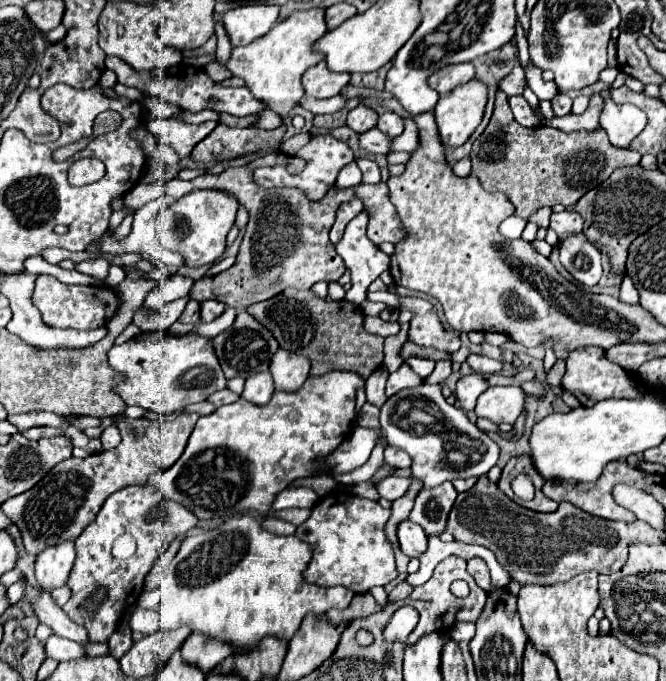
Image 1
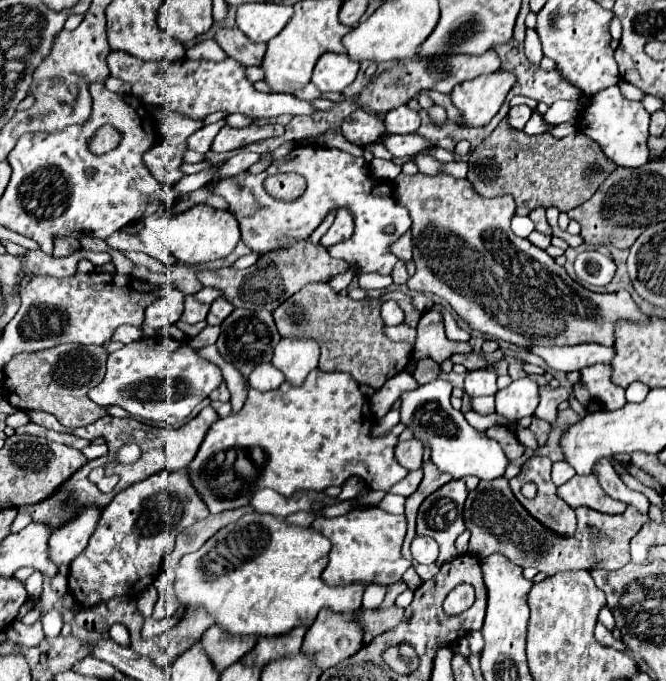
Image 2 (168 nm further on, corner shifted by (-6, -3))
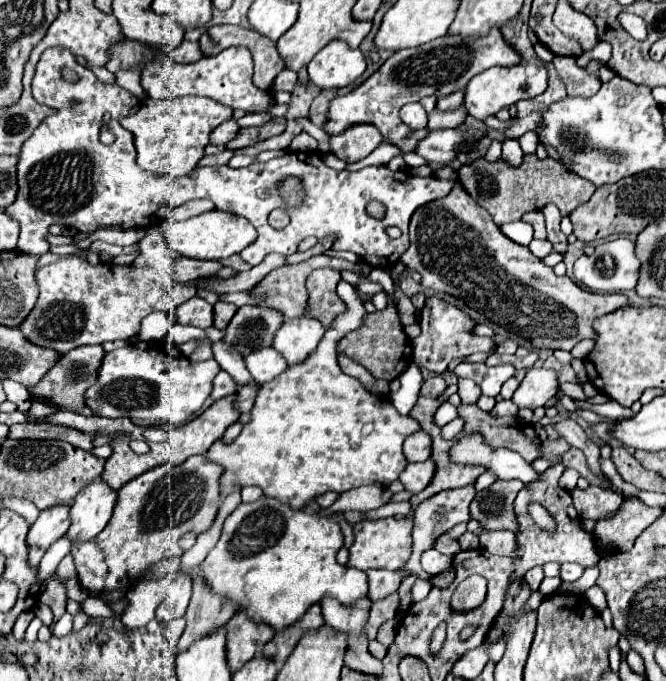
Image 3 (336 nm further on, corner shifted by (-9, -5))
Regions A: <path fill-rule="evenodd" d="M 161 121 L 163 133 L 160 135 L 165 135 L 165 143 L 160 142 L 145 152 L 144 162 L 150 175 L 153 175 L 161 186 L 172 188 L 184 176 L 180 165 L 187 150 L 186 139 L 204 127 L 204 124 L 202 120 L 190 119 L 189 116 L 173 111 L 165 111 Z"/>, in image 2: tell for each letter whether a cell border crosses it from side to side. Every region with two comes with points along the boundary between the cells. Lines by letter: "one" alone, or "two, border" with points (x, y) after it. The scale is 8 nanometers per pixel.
A: one

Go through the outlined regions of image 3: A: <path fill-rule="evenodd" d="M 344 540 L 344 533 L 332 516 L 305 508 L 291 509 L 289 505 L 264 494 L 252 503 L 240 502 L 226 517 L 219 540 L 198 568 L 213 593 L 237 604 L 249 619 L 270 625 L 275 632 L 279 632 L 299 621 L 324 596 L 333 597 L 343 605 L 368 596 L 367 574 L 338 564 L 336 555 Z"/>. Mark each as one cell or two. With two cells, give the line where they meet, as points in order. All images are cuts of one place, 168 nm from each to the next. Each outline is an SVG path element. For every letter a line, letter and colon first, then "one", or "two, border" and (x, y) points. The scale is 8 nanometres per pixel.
A: one

